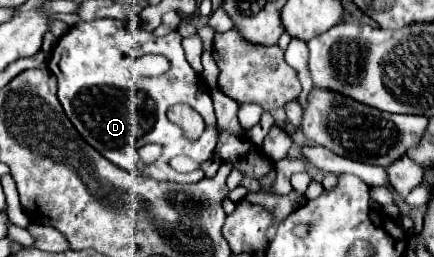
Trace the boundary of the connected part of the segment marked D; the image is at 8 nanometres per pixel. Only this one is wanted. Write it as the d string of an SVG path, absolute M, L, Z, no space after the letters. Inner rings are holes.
M92 20L76 24L58 40L48 60L48 68L58 78L58 100L80 136L112 164L134 174L144 174L146 166L140 162L138 150L144 144L156 142L162 144L164 152L160 160L150 166L152 178L182 184L200 182L204 178L204 172L200 168L182 174L170 168L168 162L174 156L188 156L198 164L210 158L216 146L216 116L210 92L202 78L186 62L184 50L180 46L182 36L178 32L170 32L162 38L146 32L144 38L146 40L142 44L138 34L130 32L122 20ZM142 54L164 54L170 60L172 70L160 78L130 76L128 58L136 58ZM178 102L192 106L204 118L206 130L200 138L188 140L184 136L184 130L166 118L168 108Z

